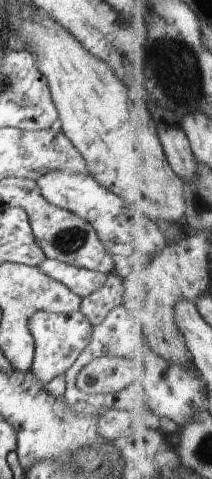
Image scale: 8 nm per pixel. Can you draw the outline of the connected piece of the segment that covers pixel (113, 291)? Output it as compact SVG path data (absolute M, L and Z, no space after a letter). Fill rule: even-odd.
M111 272L107 275L103 287L94 291L91 295L82 298L79 311L89 320L89 323L95 327L107 317L107 314L114 307L122 305L123 294L123 278Z

